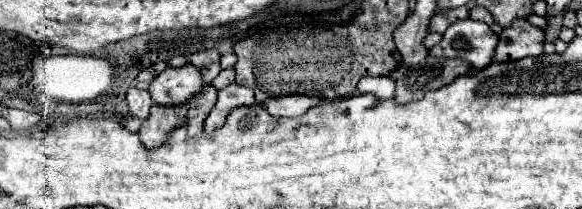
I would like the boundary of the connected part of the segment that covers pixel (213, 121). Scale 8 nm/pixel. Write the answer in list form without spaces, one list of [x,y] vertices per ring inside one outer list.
[[[230,84],[222,90],[218,90],[218,100],[212,108],[212,112],[208,114],[208,118],[204,120],[204,132],[212,134],[214,130],[218,130],[220,126],[224,126],[228,114],[238,108],[238,106],[248,106],[254,104],[254,94],[250,88],[246,86],[236,86]]]

